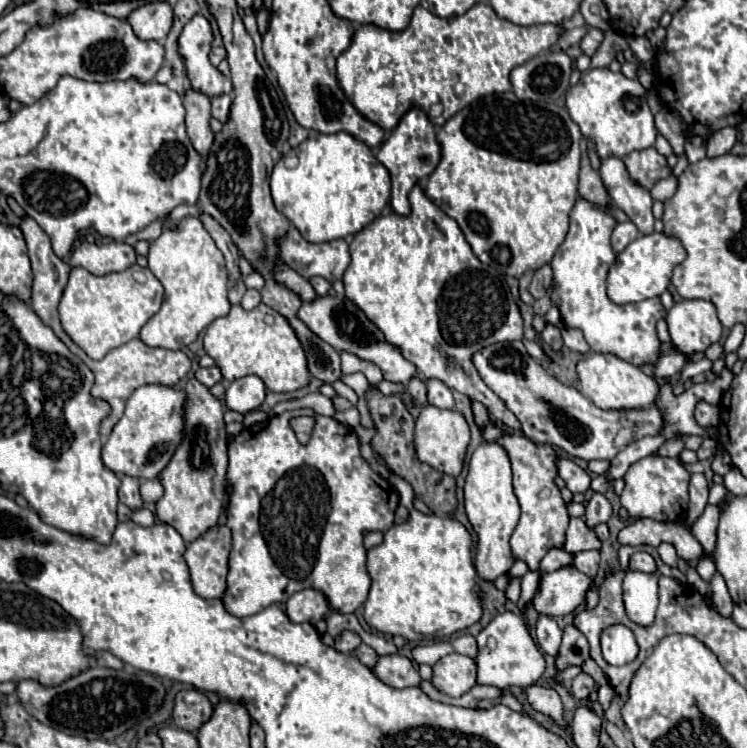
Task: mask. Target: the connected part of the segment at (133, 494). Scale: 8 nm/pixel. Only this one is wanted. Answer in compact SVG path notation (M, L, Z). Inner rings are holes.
M122 476L120 478L122 484L120 484L120 490L118 490L118 496L120 496L120 502L126 504L128 508L132 510L138 510L142 508L142 496L140 496L140 482L132 476Z

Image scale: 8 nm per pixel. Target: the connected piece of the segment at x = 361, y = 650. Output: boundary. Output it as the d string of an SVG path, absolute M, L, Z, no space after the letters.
M360 644L360 646L358 646L358 650L356 650L356 658L358 658L362 664L370 666L370 668L374 668L376 662L378 662L378 654L376 654L370 646L366 646L366 644Z

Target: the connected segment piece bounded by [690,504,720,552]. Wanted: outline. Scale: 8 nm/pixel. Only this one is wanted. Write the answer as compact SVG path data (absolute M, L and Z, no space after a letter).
M706 504L704 514L690 528L690 532L694 534L694 538L698 538L698 542L702 544L702 548L706 552L714 550L714 526L718 524L718 514L720 514L720 508L718 506Z

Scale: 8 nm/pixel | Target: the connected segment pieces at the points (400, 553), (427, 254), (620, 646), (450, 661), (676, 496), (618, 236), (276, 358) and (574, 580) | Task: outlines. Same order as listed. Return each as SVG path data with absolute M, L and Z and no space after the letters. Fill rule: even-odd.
M390 473L389 482L396 488L400 497L399 504L408 509L410 518L404 524L392 526L384 534L382 544L368 550L366 566L372 578L372 586L364 604L366 624L382 634L398 634L410 642L448 638L460 630L466 630L468 626L478 622L482 614L480 596L478 592L474 592L476 570L472 564L472 538L468 530L452 518L438 518L434 514L422 514L416 510L413 506L415 495L412 486L395 473Z
M414 188L410 192L410 216L398 216L394 212L378 216L372 224L360 230L352 244L350 256L352 262L344 272L344 290L346 298L356 304L370 322L374 322L388 344L396 346L406 360L410 360L418 372L426 378L438 378L448 388L454 388L482 404L488 406L494 418L502 420L506 426L520 430L520 422L516 416L504 406L504 402L482 382L480 374L472 364L472 354L478 348L486 348L496 342L506 340L522 340L524 338L524 322L516 300L510 294L510 288L500 272L490 272L466 242L458 224L442 212L422 188Z
M614 624L602 632L602 654L612 666L630 664L638 656L638 644L630 628Z
M448 654L434 664L432 684L448 696L462 696L476 686L476 662L464 654Z
M654 452L628 468L628 472L624 474L624 484L626 486L620 496L620 502L632 518L652 518L660 522L686 520L690 472L684 468L680 458L668 458Z
M626 220L622 224L616 224L616 228L612 232L612 248L614 248L614 252L620 254L634 238L638 238L638 228L630 220Z
M258 304L252 310L244 310L242 306L232 306L230 314L224 318L216 318L204 334L204 350L208 356L214 358L216 366L222 372L222 378L232 382L236 378L256 374L264 380L270 392L294 392L306 388L310 384L308 360L296 338L294 328L288 320L270 310L266 304ZM264 316L272 316L274 324L268 326Z
M576 566L546 572L532 598L532 606L542 616L566 616L584 604L590 578Z

